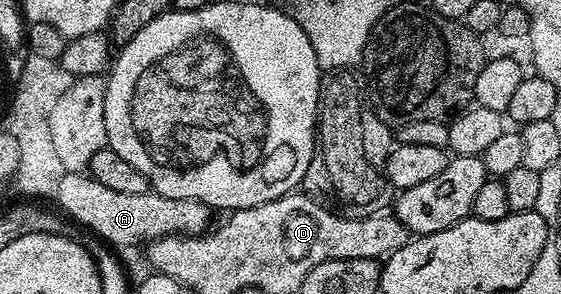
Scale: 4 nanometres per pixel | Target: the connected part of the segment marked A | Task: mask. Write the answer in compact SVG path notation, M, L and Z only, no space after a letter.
M83 172L60 176L53 196L77 223L84 224L103 239L100 241L116 249L127 248L130 244L143 246L163 236L197 236L208 231L212 223L212 209L196 200L165 198L154 190L145 194L121 194L118 190L109 190L109 186L101 186L101 182Z

